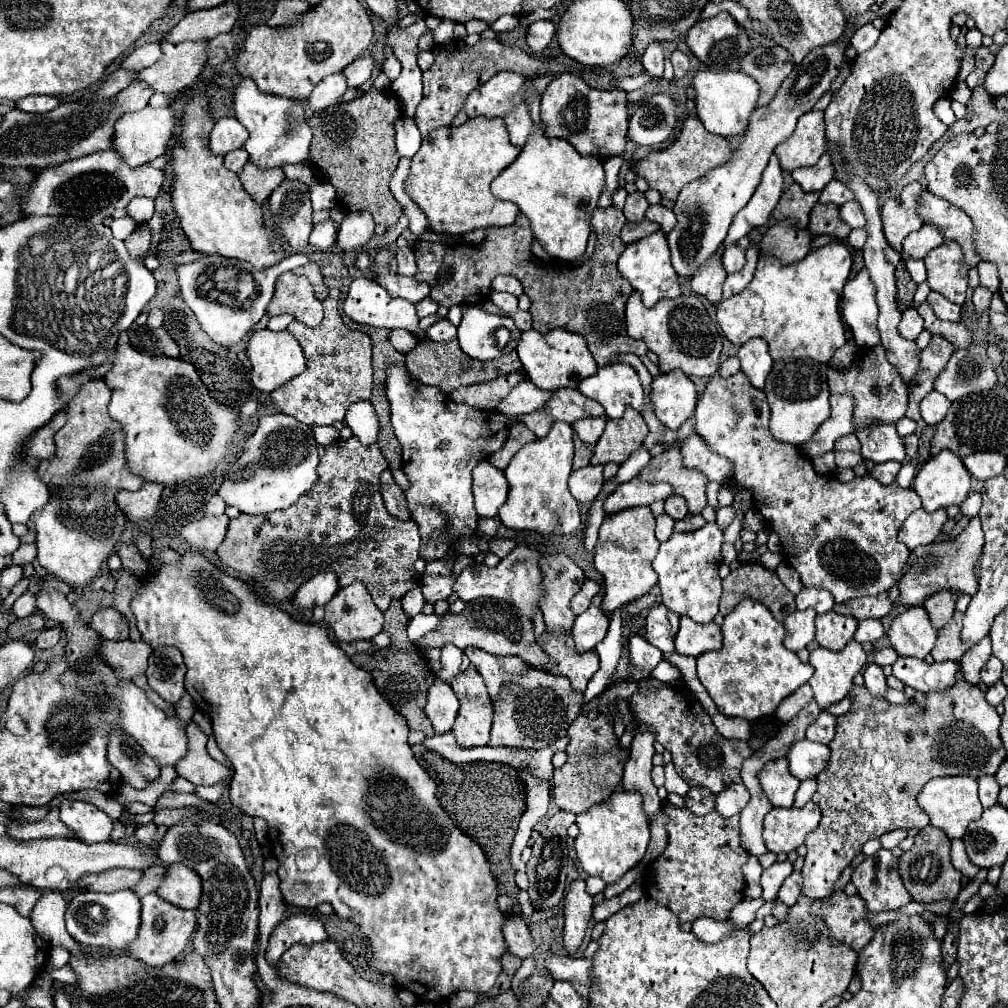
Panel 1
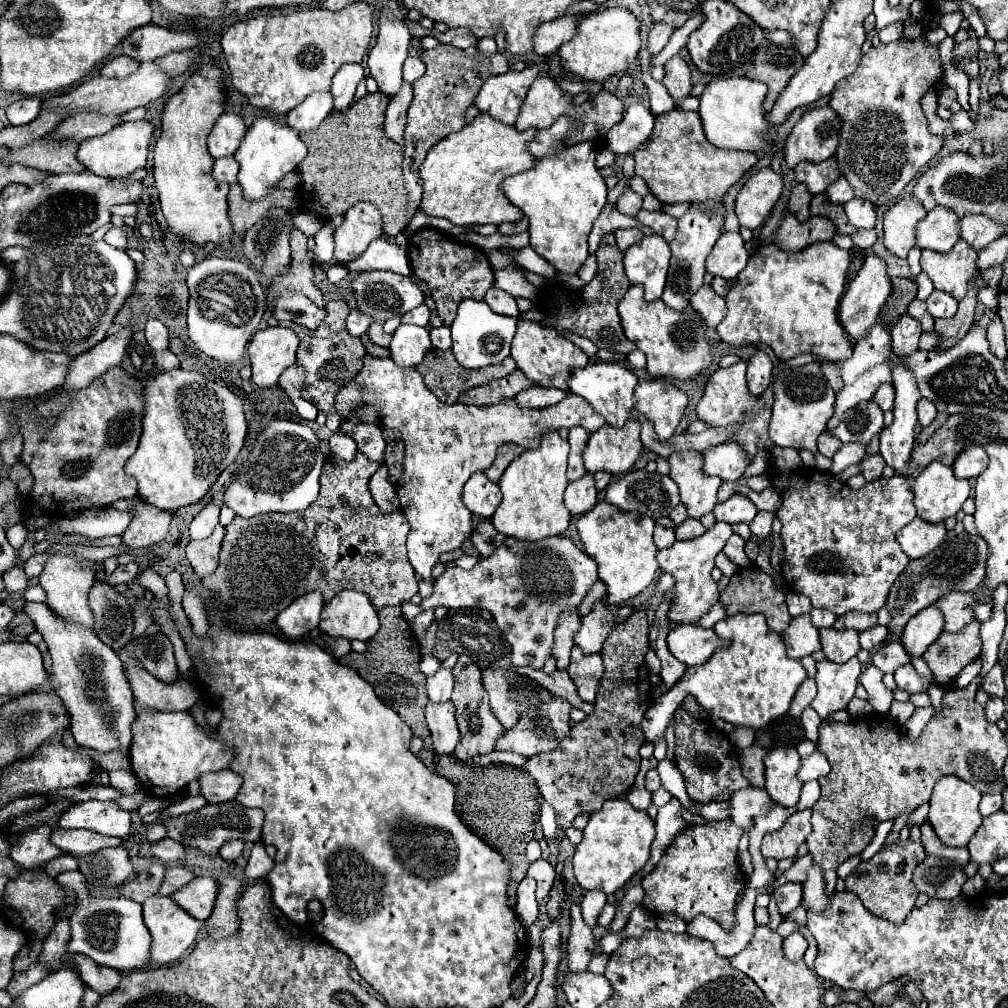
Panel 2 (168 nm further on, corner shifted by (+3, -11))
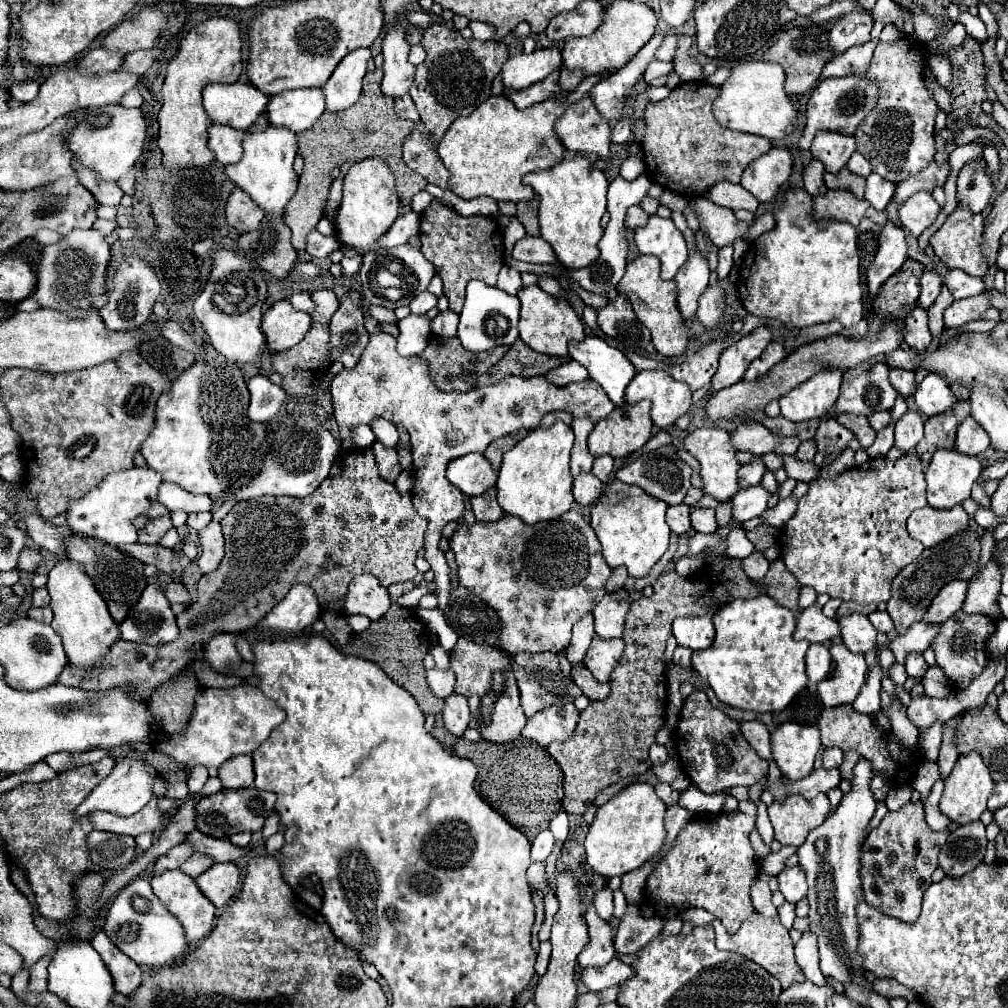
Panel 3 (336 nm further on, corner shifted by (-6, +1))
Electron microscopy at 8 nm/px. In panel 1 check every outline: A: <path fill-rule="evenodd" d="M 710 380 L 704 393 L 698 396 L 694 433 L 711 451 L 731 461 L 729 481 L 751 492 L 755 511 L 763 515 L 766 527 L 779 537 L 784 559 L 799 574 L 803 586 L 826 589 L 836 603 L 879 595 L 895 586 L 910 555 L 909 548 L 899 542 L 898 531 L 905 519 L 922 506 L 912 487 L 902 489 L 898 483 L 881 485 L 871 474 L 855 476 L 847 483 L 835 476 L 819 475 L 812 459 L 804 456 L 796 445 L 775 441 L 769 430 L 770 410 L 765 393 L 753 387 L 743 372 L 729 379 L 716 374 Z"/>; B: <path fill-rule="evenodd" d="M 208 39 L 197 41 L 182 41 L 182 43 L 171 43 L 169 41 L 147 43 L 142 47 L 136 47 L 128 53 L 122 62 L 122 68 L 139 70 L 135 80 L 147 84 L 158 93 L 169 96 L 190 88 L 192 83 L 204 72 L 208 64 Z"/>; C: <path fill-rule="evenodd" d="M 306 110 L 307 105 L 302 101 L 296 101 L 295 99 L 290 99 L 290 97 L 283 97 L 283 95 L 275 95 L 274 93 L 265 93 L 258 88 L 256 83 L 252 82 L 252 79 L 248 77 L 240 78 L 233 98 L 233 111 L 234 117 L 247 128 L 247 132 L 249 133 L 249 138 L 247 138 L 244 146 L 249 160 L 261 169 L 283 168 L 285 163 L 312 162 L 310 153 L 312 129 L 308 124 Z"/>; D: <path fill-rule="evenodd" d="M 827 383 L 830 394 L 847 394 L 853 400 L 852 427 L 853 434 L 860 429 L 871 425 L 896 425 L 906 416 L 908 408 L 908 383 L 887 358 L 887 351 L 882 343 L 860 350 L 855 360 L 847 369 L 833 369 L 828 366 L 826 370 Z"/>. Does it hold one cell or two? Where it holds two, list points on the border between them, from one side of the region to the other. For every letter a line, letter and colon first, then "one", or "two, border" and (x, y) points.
A: one
B: two, border (160, 44), (162, 55), (153, 64), (139, 70)
C: one
D: one

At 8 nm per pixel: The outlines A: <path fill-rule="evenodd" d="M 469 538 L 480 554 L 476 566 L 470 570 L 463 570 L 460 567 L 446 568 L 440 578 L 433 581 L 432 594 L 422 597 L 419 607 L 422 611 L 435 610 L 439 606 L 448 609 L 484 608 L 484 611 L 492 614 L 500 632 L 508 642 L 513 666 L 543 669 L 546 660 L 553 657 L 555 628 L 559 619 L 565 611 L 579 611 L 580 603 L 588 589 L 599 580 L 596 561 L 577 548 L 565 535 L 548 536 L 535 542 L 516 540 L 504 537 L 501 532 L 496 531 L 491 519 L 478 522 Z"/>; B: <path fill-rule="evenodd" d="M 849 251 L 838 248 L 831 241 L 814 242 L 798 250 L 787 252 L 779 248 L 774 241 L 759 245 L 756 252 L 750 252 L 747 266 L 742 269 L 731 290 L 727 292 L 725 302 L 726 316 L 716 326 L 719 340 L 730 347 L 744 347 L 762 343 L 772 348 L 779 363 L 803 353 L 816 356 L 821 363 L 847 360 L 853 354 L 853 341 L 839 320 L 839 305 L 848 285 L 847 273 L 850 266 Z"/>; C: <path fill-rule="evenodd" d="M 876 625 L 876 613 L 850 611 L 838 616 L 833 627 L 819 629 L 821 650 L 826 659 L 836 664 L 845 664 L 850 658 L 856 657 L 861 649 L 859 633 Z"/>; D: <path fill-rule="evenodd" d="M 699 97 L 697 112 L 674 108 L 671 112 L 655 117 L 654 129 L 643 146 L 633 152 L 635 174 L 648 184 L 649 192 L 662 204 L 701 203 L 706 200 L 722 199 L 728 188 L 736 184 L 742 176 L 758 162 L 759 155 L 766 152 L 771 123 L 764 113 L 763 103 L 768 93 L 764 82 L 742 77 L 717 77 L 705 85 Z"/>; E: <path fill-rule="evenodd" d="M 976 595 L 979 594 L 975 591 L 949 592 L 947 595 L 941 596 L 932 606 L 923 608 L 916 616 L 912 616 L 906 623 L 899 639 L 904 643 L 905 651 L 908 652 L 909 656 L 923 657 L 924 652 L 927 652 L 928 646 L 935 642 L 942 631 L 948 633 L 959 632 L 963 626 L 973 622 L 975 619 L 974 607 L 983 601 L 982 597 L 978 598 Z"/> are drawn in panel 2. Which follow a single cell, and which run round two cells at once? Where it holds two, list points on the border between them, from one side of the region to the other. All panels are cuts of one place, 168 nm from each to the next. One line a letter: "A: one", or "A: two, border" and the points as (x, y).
A: two, border (505, 537), (489, 555), (480, 557)
B: one
C: two, border (833, 627), (838, 629), (852, 628), (859, 632)
D: two, border (697, 110), (703, 134), (712, 144), (723, 148), (753, 151), (758, 155)
E: two, border (935, 603), (943, 616), (944, 630)

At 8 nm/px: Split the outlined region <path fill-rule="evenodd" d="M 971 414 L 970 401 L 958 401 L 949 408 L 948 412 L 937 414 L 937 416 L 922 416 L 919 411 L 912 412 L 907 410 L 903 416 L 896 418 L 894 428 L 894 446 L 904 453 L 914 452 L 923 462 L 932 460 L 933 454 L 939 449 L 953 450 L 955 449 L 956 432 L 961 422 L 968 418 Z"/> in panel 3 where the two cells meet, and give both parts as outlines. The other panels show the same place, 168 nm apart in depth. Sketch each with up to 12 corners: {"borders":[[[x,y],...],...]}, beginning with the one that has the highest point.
{"borders":[[[970,401],[926,417],[914,448],[923,462],[939,449],[955,449],[956,432],[971,414]],[[907,410],[896,418],[894,446],[914,451],[924,436],[925,418]]]}

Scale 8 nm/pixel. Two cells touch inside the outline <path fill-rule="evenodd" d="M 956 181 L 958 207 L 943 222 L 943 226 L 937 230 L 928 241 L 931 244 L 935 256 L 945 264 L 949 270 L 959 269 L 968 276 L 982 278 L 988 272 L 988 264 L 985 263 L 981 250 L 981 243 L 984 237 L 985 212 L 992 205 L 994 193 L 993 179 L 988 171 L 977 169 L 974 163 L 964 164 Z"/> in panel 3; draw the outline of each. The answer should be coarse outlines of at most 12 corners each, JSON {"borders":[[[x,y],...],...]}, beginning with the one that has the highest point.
{"borders":[[[972,161],[956,181],[958,207],[985,213],[995,197],[988,171]],[[957,207],[928,241],[949,270],[982,278],[985,213]]]}

